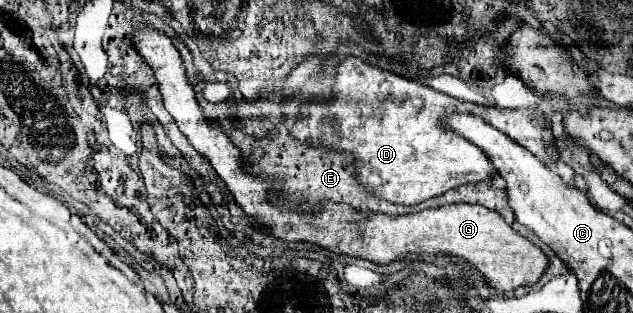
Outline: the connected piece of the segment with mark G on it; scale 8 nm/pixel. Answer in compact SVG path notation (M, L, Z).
M143 25L135 33L135 51L145 59L145 63L153 69L159 93L163 97L165 109L171 113L175 123L187 141L211 163L215 173L221 177L225 187L231 191L235 203L243 209L247 217L251 217L263 231L283 241L305 241L315 243L333 253L343 253L349 257L359 257L373 261L377 265L389 265L393 261L401 261L411 253L417 255L455 255L469 263L473 269L481 273L485 283L499 293L513 291L517 287L535 285L545 273L549 261L547 255L515 233L497 211L489 211L485 207L453 203L437 209L425 209L409 215L385 215L385 213L363 213L353 209L347 203L335 201L319 201L315 211L303 211L301 205L289 209L283 193L283 179L273 179L269 175L253 175L245 171L245 161L241 149L237 149L223 129L219 121L211 121L203 115L193 91L193 83L185 73L183 59L173 45L173 41L153 27Z

